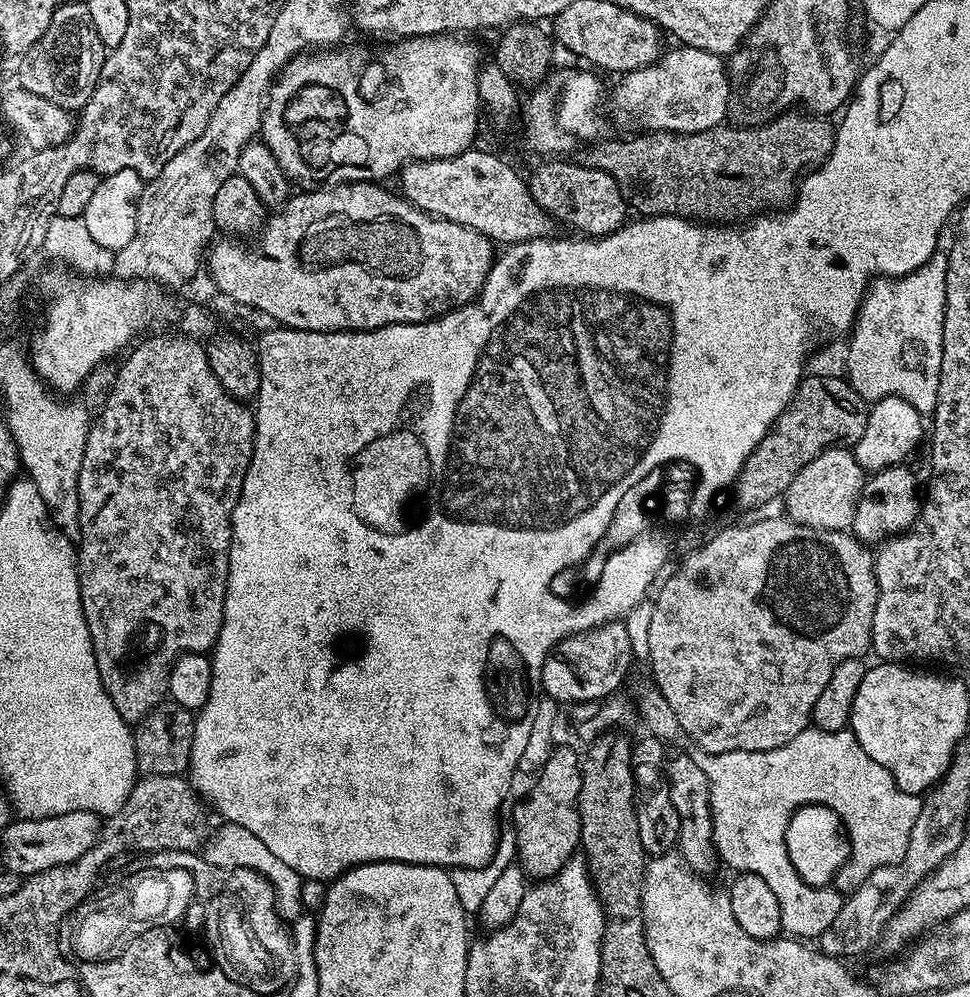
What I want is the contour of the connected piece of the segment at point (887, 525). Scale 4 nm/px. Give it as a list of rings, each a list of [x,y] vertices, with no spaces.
[[[907,463],[895,464],[883,468],[881,472],[873,472],[865,479],[850,529],[851,535],[865,545],[876,546],[906,532],[918,518],[922,503],[922,480],[916,477],[914,469],[908,467]]]

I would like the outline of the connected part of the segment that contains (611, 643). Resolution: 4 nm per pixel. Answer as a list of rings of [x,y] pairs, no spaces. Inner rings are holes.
[[[624,622],[603,624],[597,628],[591,628],[585,632],[579,632],[568,636],[565,640],[559,640],[555,646],[554,654],[548,657],[548,661],[542,666],[542,678],[540,687],[547,699],[556,701],[557,705],[564,704],[588,704],[591,700],[603,702],[609,697],[615,697],[620,692],[619,688],[628,674],[628,667],[634,663],[634,655],[631,650],[630,637],[627,634],[627,626]]]

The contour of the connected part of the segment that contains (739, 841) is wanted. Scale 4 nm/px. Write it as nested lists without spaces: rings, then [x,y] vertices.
[[[815,726],[804,729],[798,738],[790,738],[782,746],[765,752],[727,752],[718,754],[716,763],[707,761],[710,770],[710,810],[712,811],[712,829],[714,830],[714,846],[716,855],[733,868],[733,873],[758,874],[762,882],[767,882],[770,891],[778,898],[778,906],[782,910],[781,929],[792,938],[818,938],[838,918],[838,910],[842,910],[845,897],[839,896],[832,886],[809,887],[791,865],[787,856],[786,830],[791,816],[804,804],[824,804],[840,816],[844,830],[851,844],[851,863],[861,868],[861,873],[878,872],[897,864],[906,854],[906,846],[910,842],[910,830],[920,813],[922,803],[920,796],[911,796],[900,791],[896,779],[886,770],[886,766],[878,766],[866,750],[858,742],[858,738],[847,727],[837,732],[824,732]]]

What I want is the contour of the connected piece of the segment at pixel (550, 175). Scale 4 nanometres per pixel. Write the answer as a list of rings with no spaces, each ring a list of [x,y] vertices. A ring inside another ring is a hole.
[[[564,158],[549,160],[552,160],[549,164],[540,164],[533,170],[532,176],[530,175],[528,180],[528,188],[532,192],[534,202],[538,202],[538,206],[542,206],[542,210],[546,210],[553,220],[561,225],[569,224],[570,227],[577,228],[580,231],[577,233],[588,238],[609,236],[611,232],[618,231],[626,223],[626,217],[629,215],[630,209],[620,192],[618,182],[614,182],[614,178],[610,174],[606,174],[597,168],[587,168],[575,162],[567,164],[564,161],[567,159]]]

